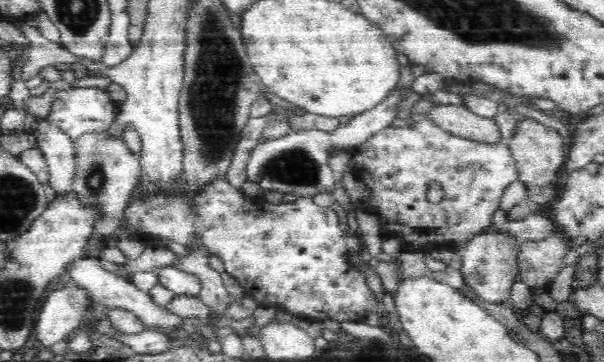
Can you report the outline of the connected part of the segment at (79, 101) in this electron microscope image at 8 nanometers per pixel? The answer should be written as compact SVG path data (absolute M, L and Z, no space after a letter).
M75 87L68 90L59 90L53 94L49 115L43 119L58 132L65 134L71 142L79 141L84 136L101 136L117 119L120 105L114 102L106 89L97 87Z

